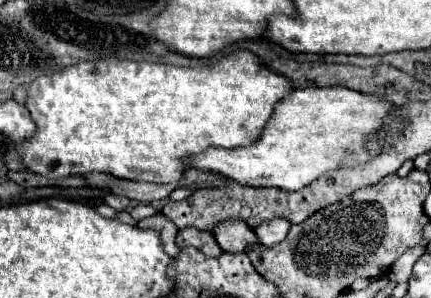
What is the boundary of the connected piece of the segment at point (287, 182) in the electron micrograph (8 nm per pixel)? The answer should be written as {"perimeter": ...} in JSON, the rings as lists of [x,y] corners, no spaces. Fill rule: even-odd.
{"perimeter":[[[345,87],[293,89],[277,101],[271,119],[253,143],[233,149],[207,147],[201,155],[187,157],[185,161],[193,169],[219,173],[241,185],[299,191],[331,169],[363,163],[375,155],[379,151],[375,131],[383,127],[383,119],[391,111],[393,105],[385,103],[385,99]]]}

